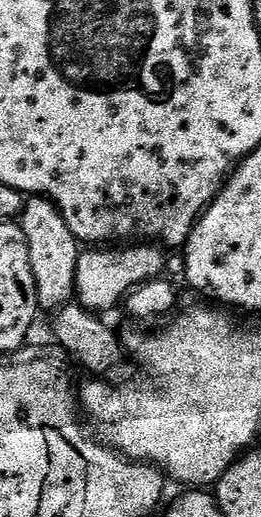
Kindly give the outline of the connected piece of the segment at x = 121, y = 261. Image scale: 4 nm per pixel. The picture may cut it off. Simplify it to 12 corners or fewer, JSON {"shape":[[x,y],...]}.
{"shape":[[157,244],[79,252],[77,304],[121,306],[163,276]]}

